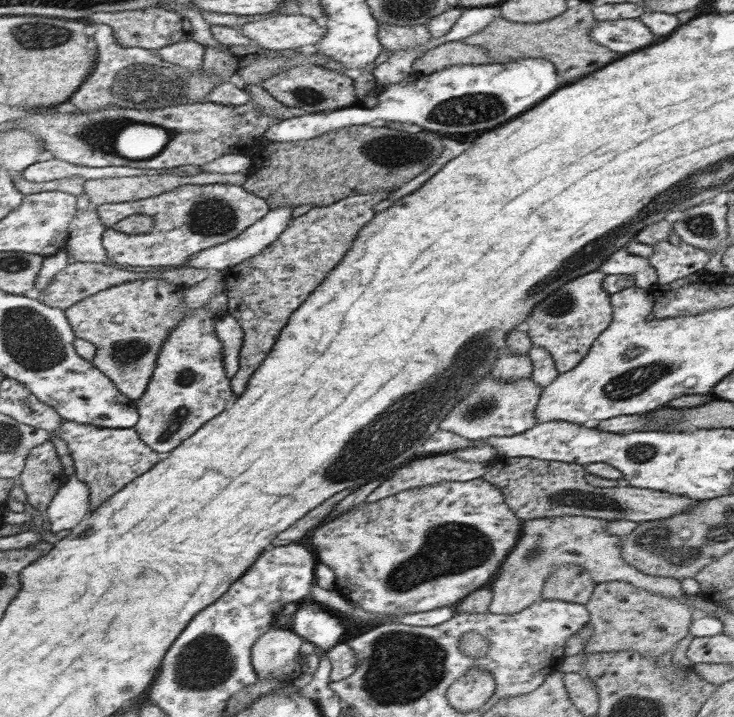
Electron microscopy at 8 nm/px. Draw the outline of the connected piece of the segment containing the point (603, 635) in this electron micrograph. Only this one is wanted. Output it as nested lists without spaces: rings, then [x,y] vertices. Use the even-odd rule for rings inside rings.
[[[626,581],[598,583],[585,606],[590,612],[588,624],[591,625],[591,640],[586,644],[584,651],[591,654],[608,651],[638,651],[658,658],[663,652],[674,650],[677,643],[689,634],[691,623],[696,616],[688,605],[684,605],[676,597],[658,595],[658,593],[638,588]]]

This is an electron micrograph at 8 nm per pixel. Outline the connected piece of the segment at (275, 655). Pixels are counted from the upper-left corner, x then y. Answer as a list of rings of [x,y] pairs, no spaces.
[[[274,625],[254,644],[254,668],[262,679],[288,681],[292,676],[285,675],[285,668],[301,662],[300,647],[304,644],[305,639],[291,629]]]

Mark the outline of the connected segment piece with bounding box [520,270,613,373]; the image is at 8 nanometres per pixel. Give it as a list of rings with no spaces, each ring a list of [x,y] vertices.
[[[596,270],[577,276],[554,293],[538,303],[533,314],[520,328],[531,338],[532,344],[546,349],[556,361],[557,371],[572,370],[588,354],[592,343],[612,326],[613,308],[610,294],[601,288],[606,274]]]

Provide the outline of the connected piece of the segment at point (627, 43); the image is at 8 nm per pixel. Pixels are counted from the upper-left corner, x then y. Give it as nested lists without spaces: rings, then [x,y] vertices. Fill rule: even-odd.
[[[638,19],[606,20],[594,26],[594,40],[614,52],[634,52],[656,42],[656,36]]]

